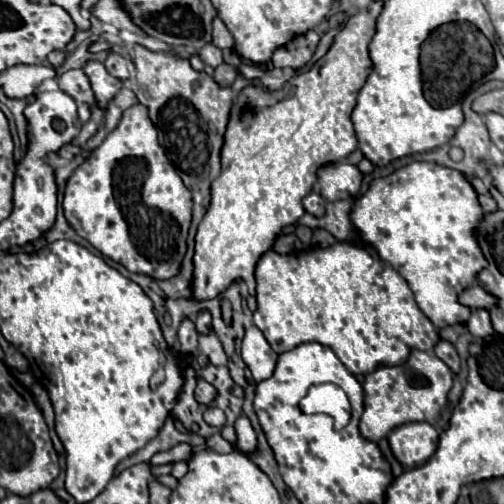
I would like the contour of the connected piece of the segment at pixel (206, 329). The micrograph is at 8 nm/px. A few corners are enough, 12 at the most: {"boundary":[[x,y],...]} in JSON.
{"boundary":[[200,311],[196,317],[196,329],[202,335],[212,333],[212,315]]}

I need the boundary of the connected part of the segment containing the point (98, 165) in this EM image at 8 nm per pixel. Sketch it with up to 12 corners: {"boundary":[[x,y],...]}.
{"boundary":[[142,103],[66,181],[82,239],[180,273],[192,195]]}

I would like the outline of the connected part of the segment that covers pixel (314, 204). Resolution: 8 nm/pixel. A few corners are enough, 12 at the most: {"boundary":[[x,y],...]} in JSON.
{"boundary":[[318,193],[304,197],[304,209],[322,217],[326,199]]}

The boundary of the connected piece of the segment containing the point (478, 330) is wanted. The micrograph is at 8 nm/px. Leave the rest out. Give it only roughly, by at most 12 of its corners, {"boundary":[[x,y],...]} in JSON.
{"boundary":[[484,309],[470,313],[466,327],[474,337],[494,333]]}

